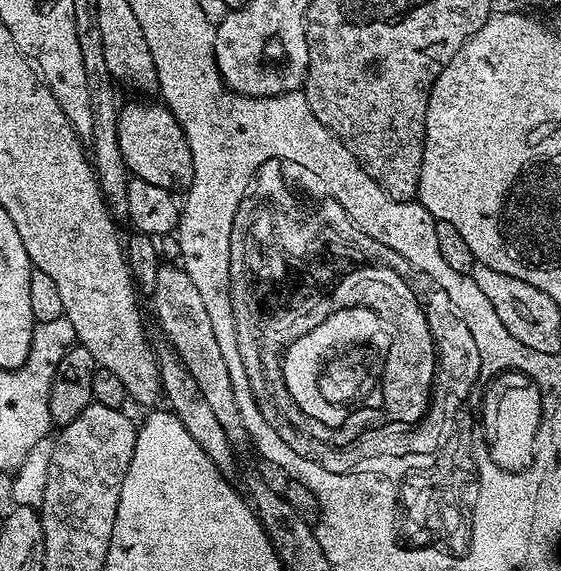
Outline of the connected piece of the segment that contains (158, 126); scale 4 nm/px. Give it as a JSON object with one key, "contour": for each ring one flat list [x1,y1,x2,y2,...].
{"contour":[[165,104,158,105,125,105,118,111,118,142,120,143,120,155,124,155,124,163,127,170,133,176,144,179,148,183,156,183,156,187,164,187,171,191,185,191,194,182,194,164,192,163,192,151,188,147,188,139,176,123,172,111]]}

